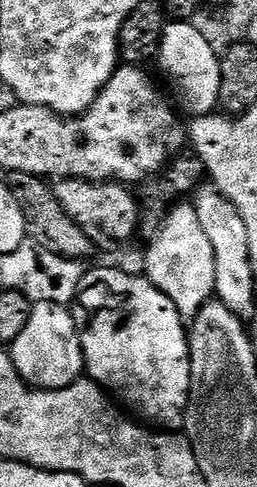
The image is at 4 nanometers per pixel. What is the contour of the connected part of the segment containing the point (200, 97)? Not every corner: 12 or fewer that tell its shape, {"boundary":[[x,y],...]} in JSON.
{"boundary":[[171,22],[157,63],[192,117],[219,106],[221,64],[189,22]]}

